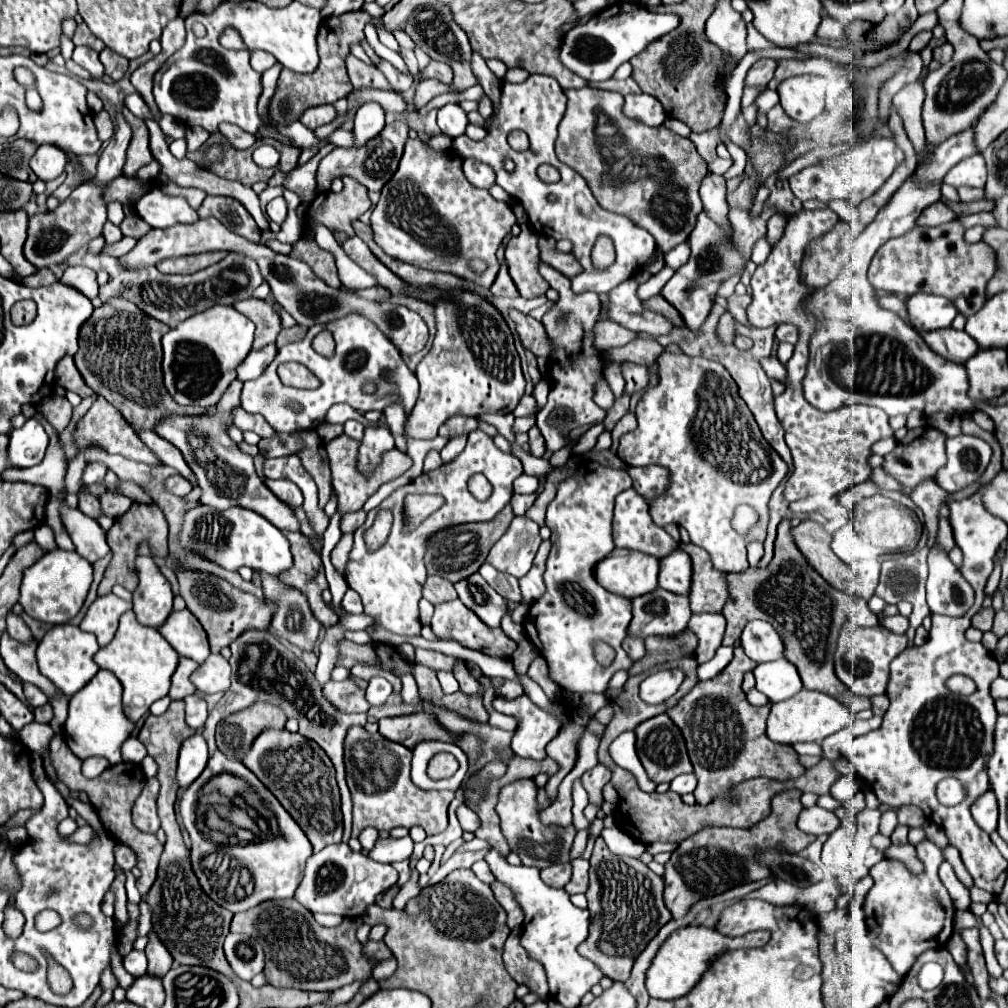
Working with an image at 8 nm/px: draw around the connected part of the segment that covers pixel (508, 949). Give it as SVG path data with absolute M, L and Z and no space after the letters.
M521 927L513 929L505 943L505 951L503 951L505 967L517 983L527 985L531 993L537 993L541 999L547 999L549 987L547 987L547 975L543 973L543 965L527 957L527 951L523 949L523 945L519 945L519 937L521 937Z

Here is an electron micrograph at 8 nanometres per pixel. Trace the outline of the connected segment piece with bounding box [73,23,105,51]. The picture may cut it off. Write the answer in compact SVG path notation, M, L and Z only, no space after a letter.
M85 23L77 25L75 35L73 35L73 43L75 43L75 45L91 45L91 49L95 49L95 51L101 51L101 49L105 47L103 41L99 41Z

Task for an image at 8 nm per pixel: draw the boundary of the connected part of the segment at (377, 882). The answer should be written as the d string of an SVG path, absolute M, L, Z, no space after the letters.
M347 843L327 845L319 853L307 859L305 877L295 893L295 899L305 905L311 913L335 913L341 917L361 917L365 907L387 887L397 883L397 871L391 865L371 861L363 853L351 851Z

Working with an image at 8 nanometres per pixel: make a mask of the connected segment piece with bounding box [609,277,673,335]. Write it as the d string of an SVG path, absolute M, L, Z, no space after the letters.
M631 277L609 293L609 319L637 333L667 335L673 325L659 313L645 309L643 301L637 297L637 289L639 283L635 277Z

